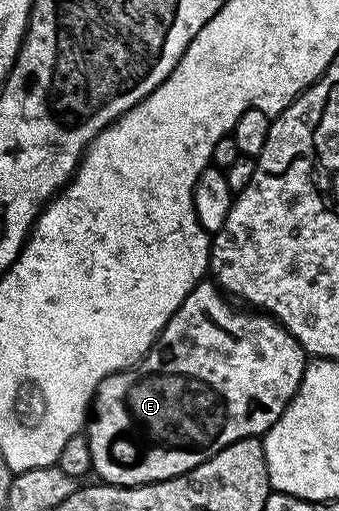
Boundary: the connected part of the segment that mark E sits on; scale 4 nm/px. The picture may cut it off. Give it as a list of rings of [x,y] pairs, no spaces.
[[[203,278],[196,287],[184,298],[184,302],[172,314],[172,318],[162,327],[162,333],[156,338],[156,342],[146,351],[146,355],[131,368],[125,368],[119,372],[113,372],[94,391],[92,401],[92,411],[89,413],[84,435],[88,442],[88,450],[92,450],[91,469],[93,475],[101,483],[115,484],[117,488],[135,488],[141,484],[155,484],[161,480],[167,480],[173,476],[184,474],[196,466],[203,464],[205,460],[210,460],[224,446],[228,446],[237,440],[243,440],[249,436],[261,437],[272,425],[284,414],[284,410],[290,404],[290,399],[296,394],[296,390],[302,381],[302,375],[308,363],[308,357],[302,348],[292,338],[288,329],[283,328],[273,316],[259,314],[254,310],[241,312],[238,308],[233,308],[231,301],[220,291],[217,284],[209,279]]]

